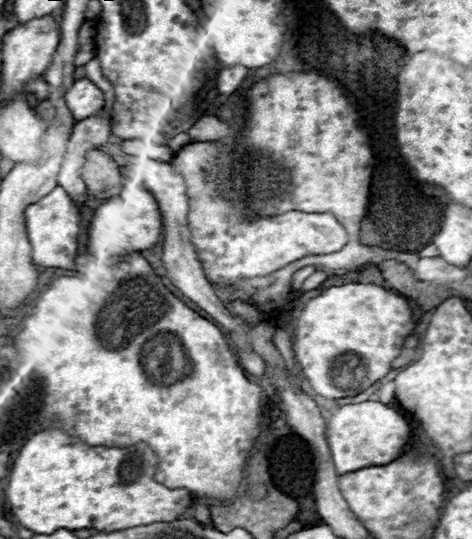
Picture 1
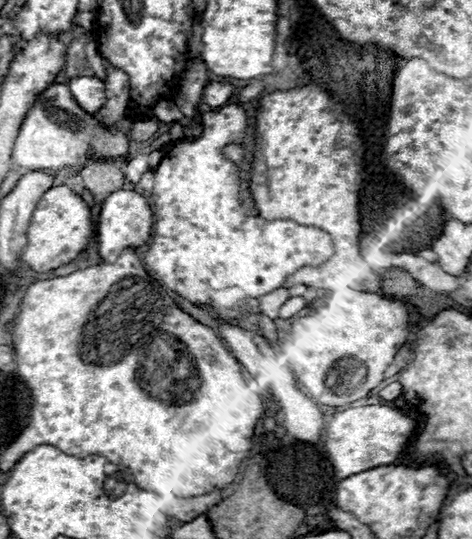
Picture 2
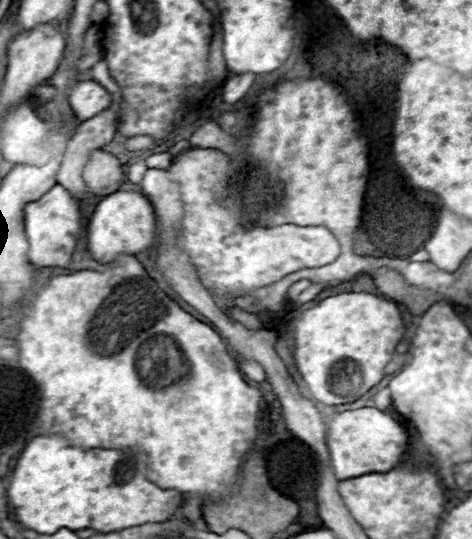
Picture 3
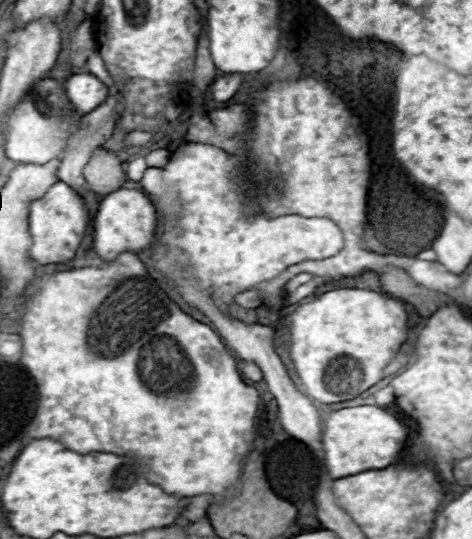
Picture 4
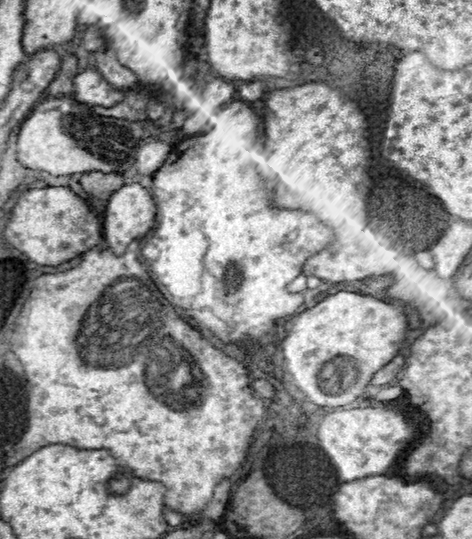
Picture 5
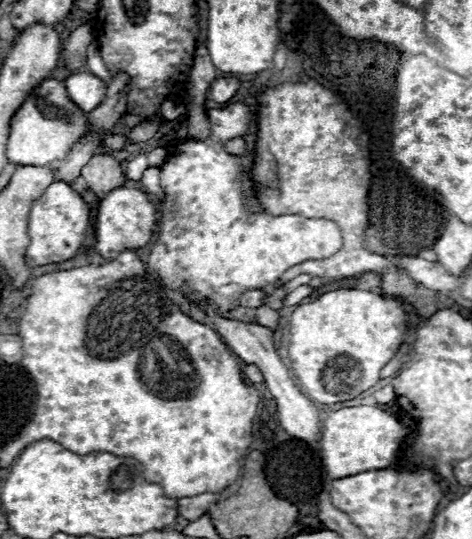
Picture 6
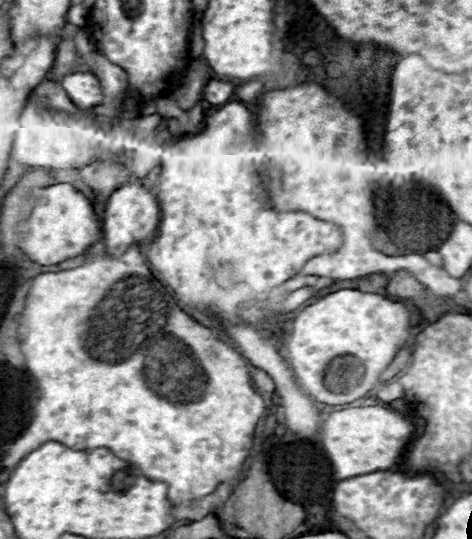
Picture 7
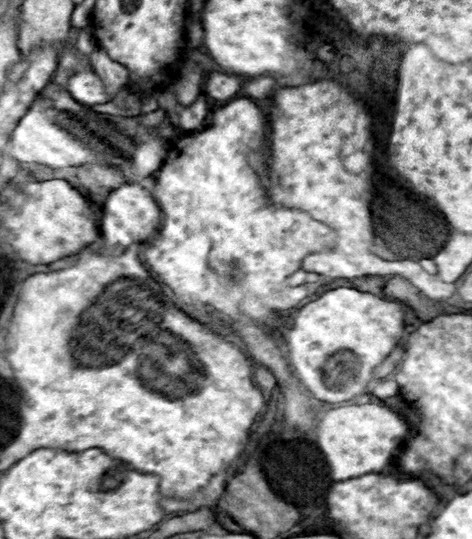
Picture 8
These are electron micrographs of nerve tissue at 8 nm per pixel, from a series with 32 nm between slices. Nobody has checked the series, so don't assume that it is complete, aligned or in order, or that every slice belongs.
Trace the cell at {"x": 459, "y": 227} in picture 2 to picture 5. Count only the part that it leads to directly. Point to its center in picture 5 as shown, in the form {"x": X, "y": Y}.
{"x": 450, "y": 252}

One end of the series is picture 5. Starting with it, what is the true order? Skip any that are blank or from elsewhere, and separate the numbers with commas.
5, 8, 7, 2, 6, 4, 3, 1

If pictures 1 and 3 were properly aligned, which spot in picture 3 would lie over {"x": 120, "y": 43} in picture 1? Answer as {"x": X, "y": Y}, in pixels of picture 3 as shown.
{"x": 130, "y": 45}

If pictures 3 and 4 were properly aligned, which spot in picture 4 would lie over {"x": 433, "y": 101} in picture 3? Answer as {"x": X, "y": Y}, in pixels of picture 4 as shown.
{"x": 431, "y": 97}

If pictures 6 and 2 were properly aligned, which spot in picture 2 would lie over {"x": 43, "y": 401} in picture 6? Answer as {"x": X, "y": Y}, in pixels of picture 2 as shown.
{"x": 41, "y": 407}

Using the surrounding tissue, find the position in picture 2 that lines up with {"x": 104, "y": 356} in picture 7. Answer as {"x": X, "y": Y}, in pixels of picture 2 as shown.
{"x": 97, "y": 361}

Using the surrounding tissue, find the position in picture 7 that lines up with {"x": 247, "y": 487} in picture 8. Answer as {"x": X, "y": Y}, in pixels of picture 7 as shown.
{"x": 253, "y": 491}

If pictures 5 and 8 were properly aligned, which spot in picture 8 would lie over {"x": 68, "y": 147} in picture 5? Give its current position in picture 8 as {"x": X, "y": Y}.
{"x": 65, "y": 142}

